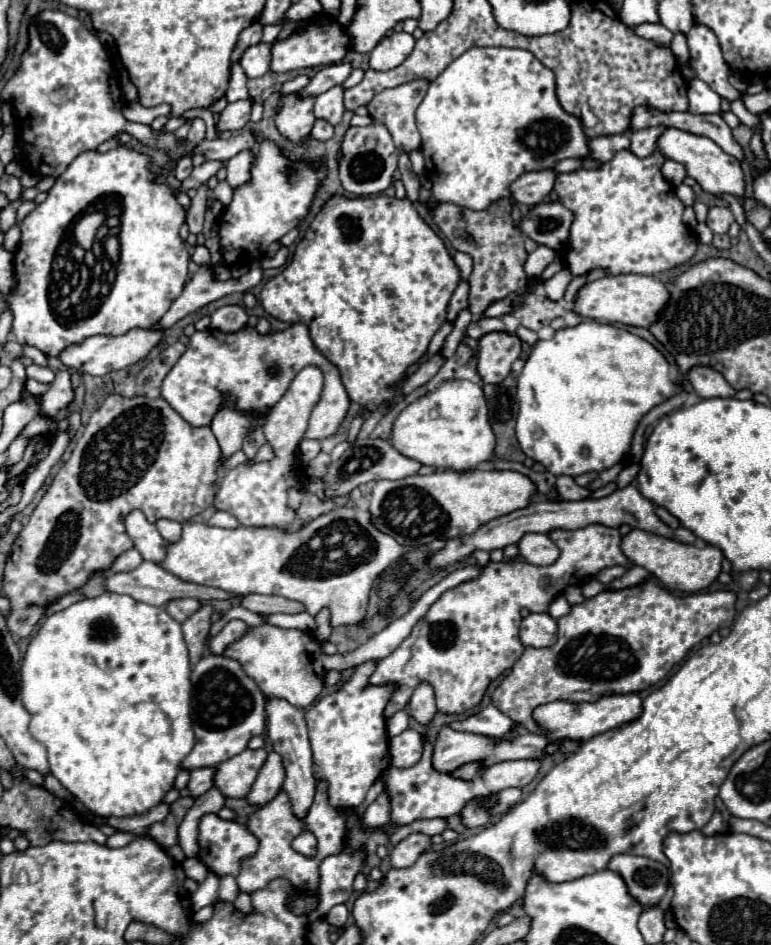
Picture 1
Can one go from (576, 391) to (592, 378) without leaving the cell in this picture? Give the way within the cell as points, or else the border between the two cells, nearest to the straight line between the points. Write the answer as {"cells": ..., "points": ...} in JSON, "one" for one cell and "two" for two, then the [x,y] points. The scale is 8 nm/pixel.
{"cells":"one","points":[[585,385]]}

